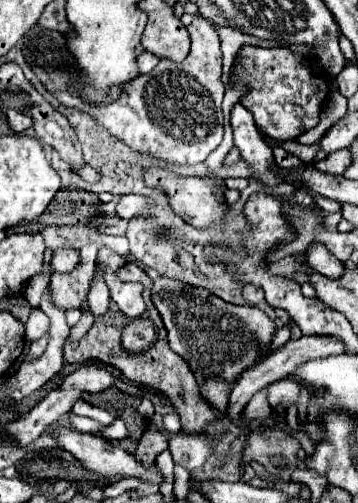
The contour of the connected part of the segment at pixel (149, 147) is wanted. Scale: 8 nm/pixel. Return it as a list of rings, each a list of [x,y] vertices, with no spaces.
[[[193,19],[187,33],[191,37],[191,51],[183,63],[167,63],[167,59],[161,59],[151,73],[139,75],[123,85],[115,101],[93,105],[65,92],[55,91],[52,95],[63,105],[91,115],[137,155],[155,157],[169,165],[203,163],[223,141],[221,101],[225,87],[221,83],[221,49],[219,35],[207,19]]]

